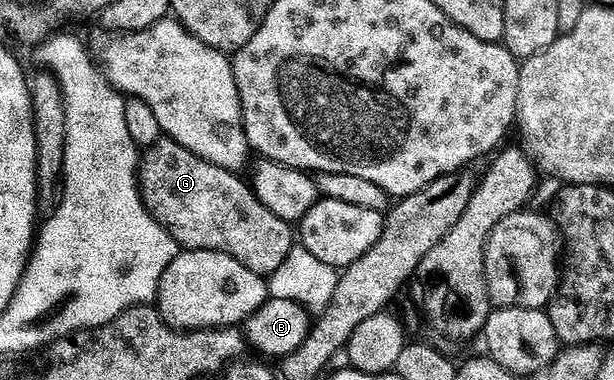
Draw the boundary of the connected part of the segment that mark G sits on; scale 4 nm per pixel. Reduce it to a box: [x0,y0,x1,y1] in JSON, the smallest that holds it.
[138,136,296,276]

